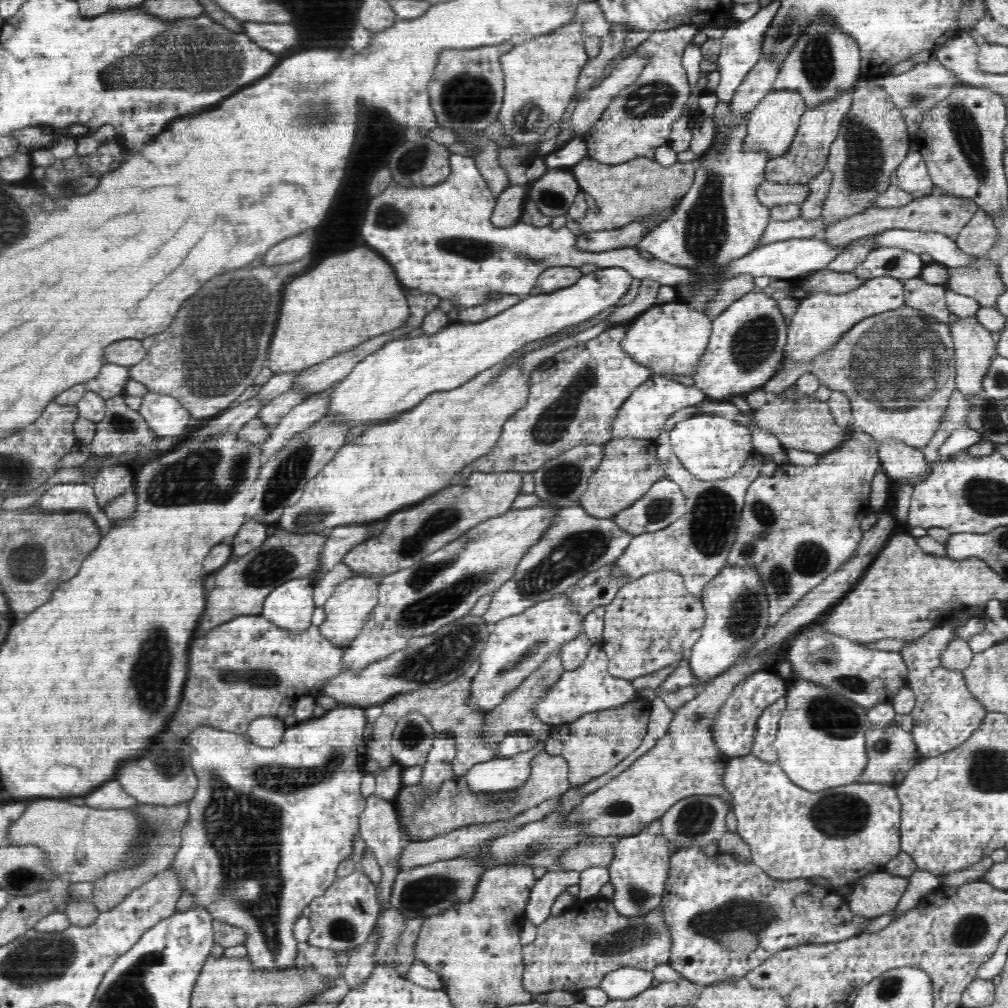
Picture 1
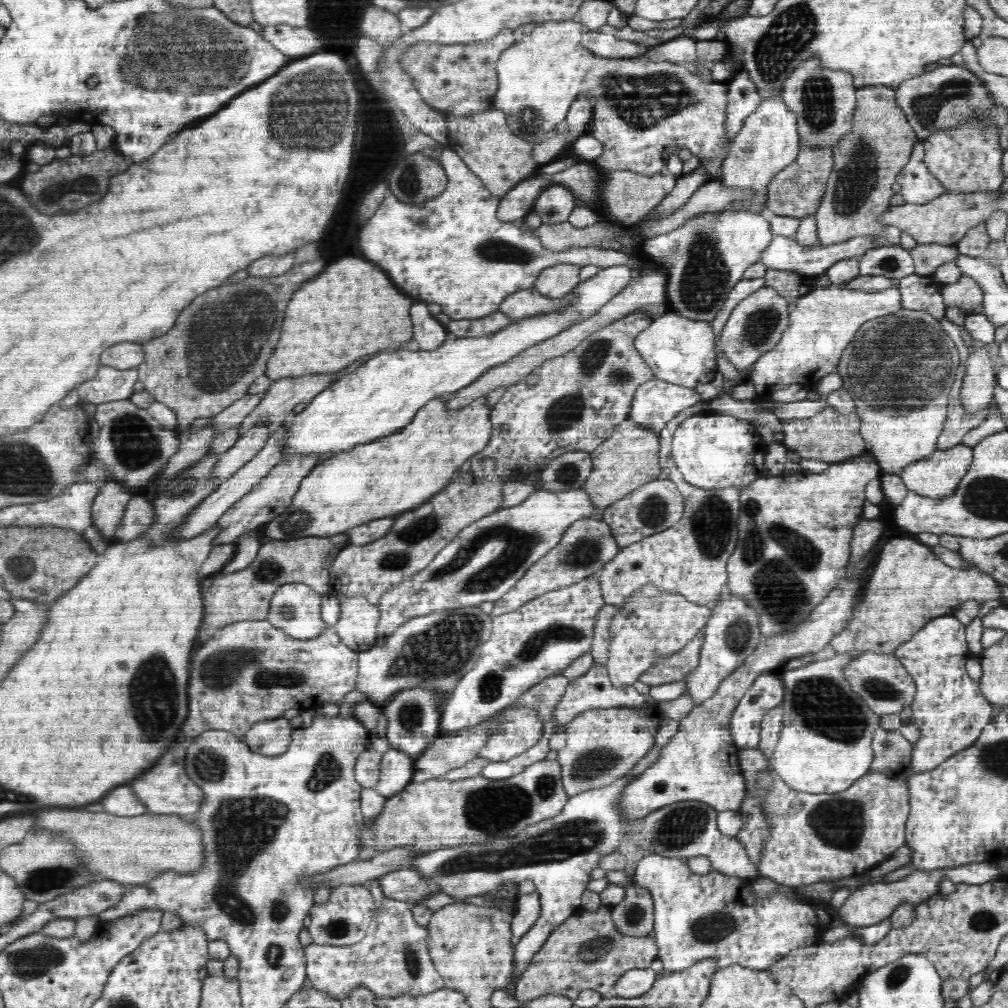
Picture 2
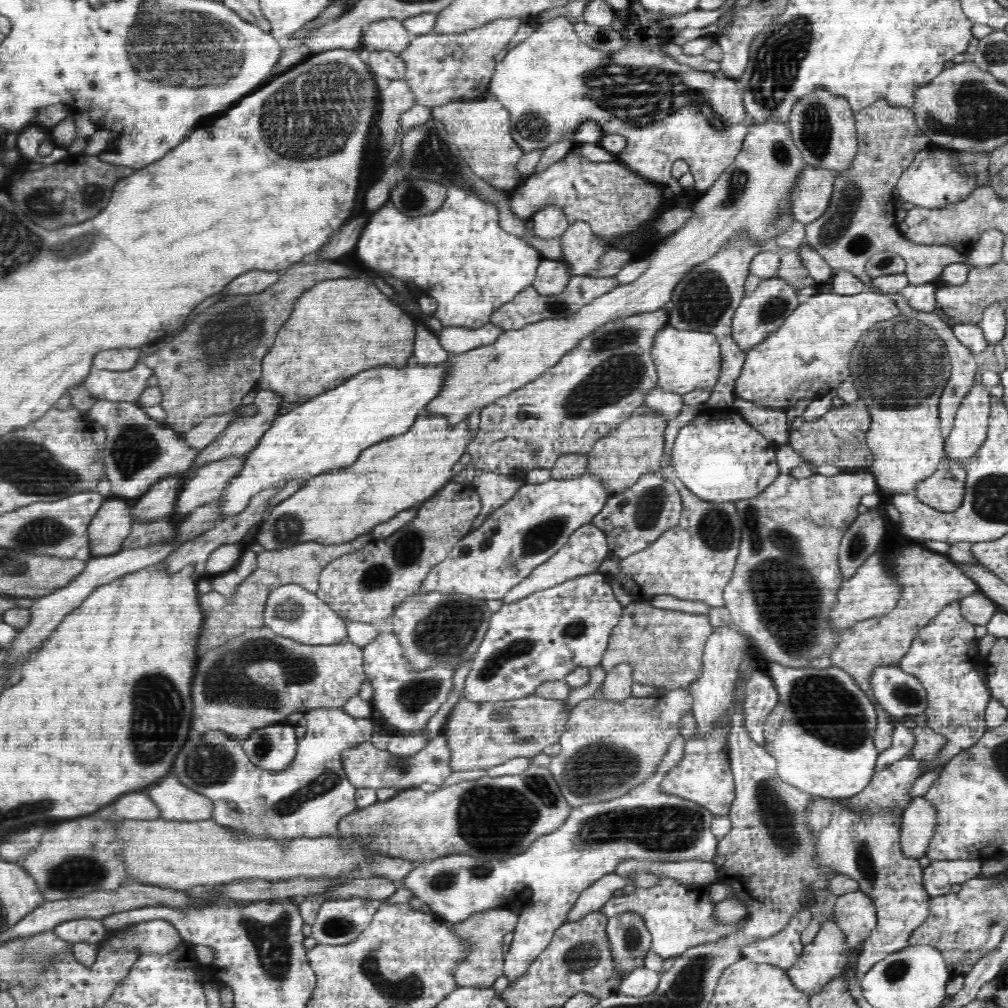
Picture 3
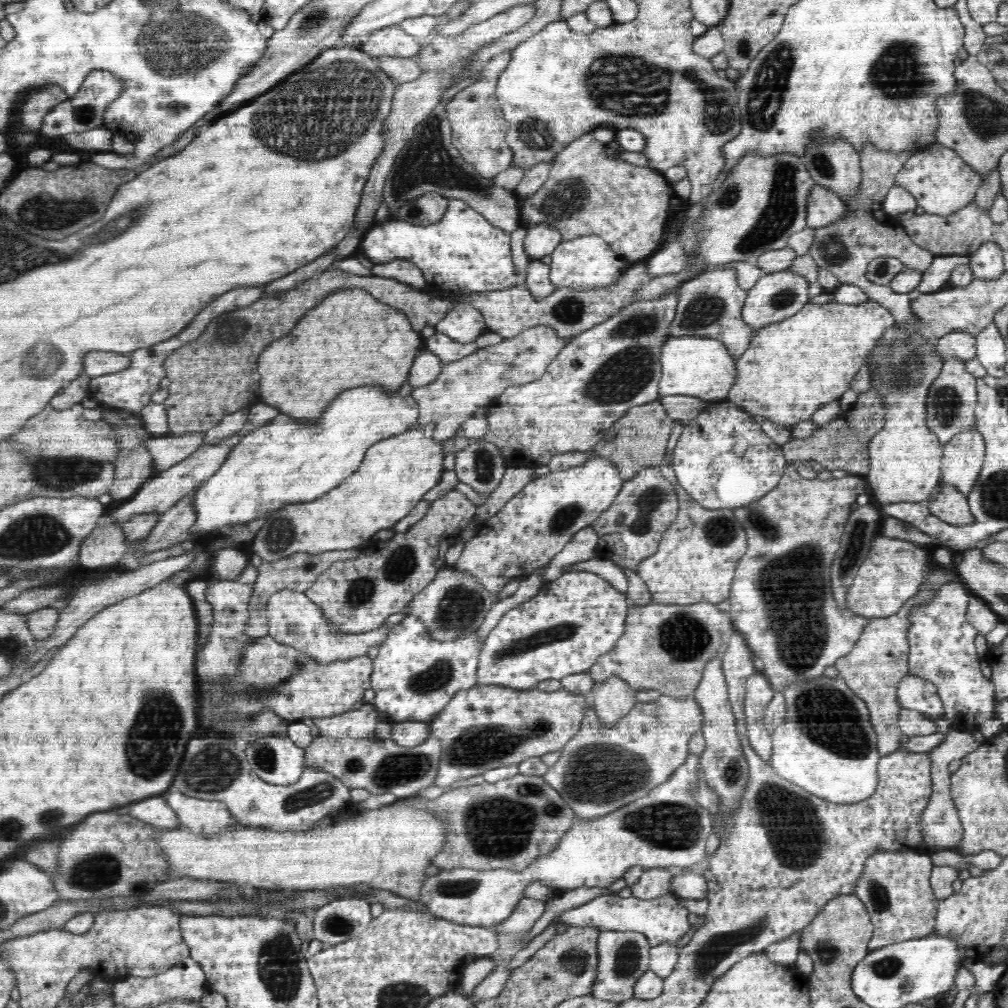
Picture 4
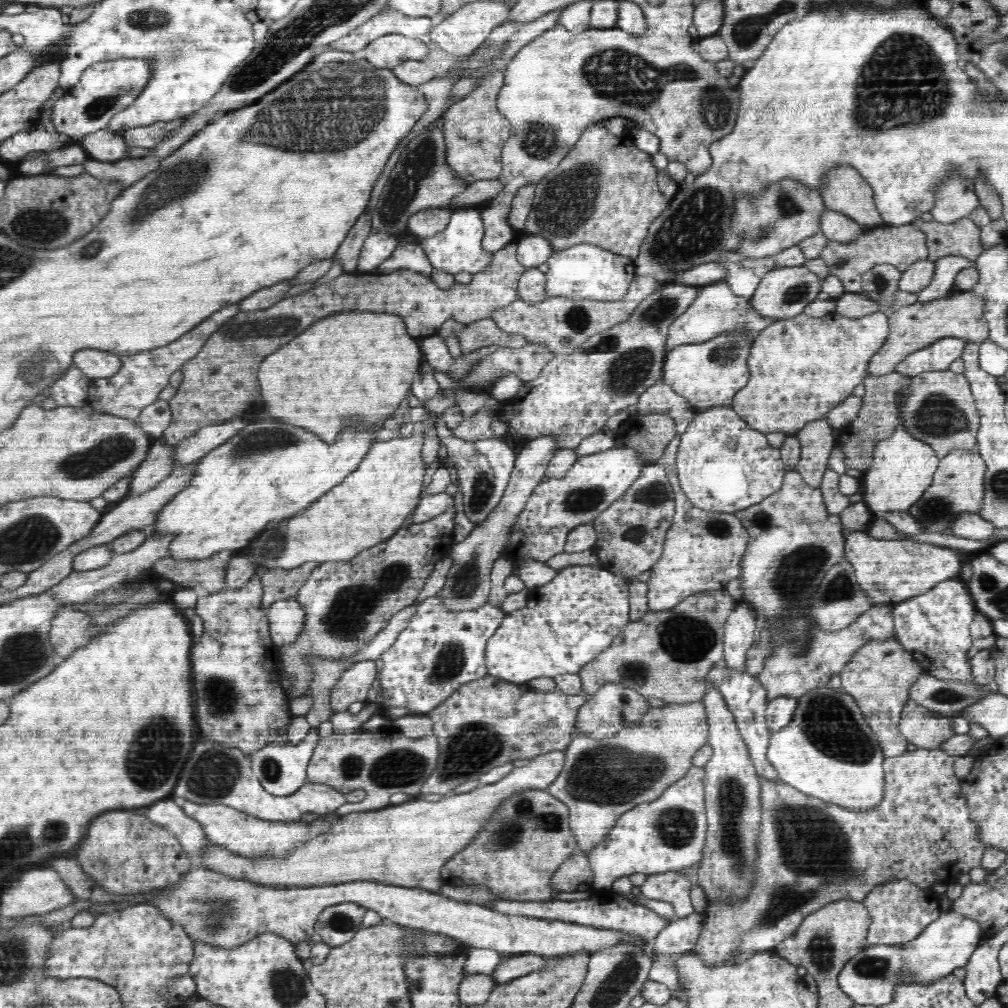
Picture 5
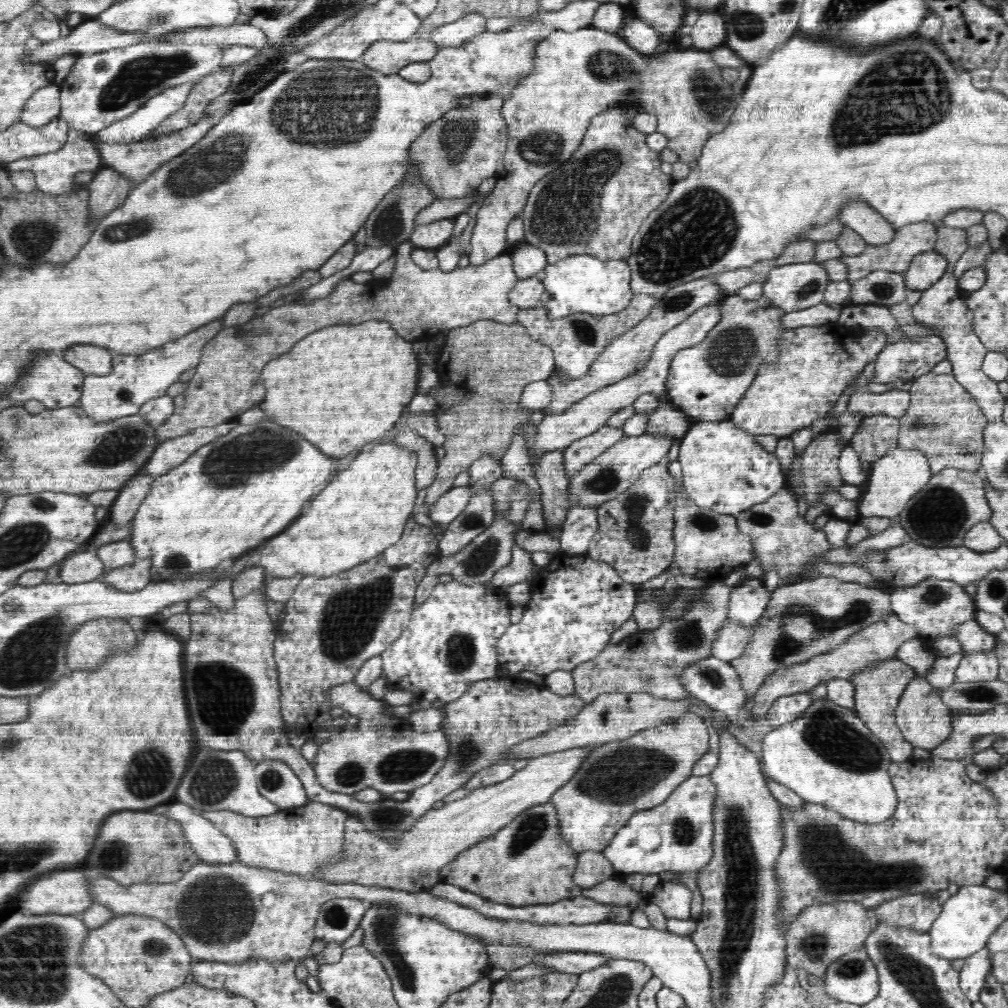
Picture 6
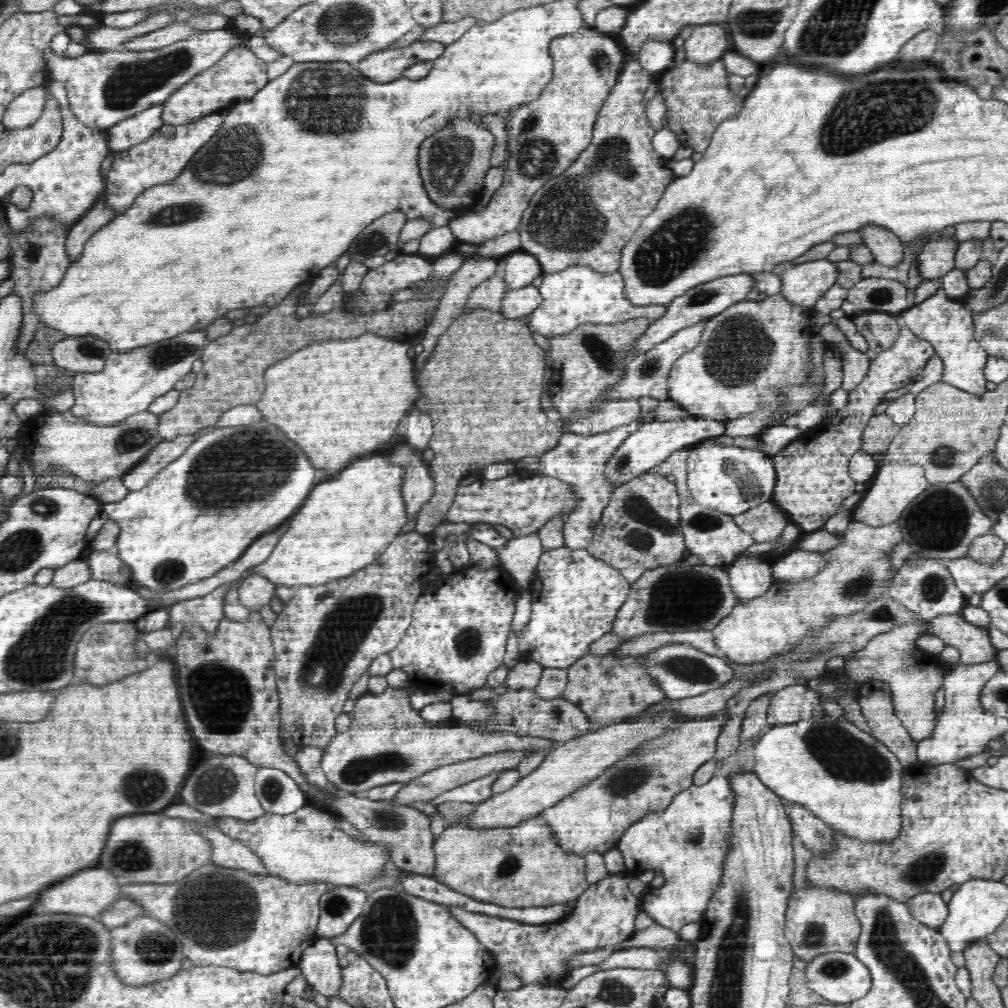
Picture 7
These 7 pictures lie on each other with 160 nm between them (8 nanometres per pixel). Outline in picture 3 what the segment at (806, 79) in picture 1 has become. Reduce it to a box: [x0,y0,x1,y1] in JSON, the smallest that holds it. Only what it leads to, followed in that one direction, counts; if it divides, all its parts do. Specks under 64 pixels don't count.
[788,90,857,174]

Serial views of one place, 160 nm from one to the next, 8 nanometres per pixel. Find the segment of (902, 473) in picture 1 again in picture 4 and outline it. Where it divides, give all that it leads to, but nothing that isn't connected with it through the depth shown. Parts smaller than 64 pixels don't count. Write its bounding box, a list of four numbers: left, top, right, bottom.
[926,486,976,526]

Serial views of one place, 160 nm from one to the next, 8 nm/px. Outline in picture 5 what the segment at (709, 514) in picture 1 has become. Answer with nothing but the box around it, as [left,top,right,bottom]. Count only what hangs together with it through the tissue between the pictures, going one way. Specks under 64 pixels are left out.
[647,434,749,612]

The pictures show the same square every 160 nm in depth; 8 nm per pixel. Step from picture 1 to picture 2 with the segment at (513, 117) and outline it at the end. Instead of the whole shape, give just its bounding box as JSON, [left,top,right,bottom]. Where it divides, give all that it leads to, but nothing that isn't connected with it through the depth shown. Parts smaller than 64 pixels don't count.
[492,19,731,178]

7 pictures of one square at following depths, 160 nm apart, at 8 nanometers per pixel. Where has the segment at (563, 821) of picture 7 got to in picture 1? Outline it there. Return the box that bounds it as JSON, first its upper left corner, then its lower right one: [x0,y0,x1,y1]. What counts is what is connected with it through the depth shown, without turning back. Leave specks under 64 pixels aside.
[561,697,651,788]

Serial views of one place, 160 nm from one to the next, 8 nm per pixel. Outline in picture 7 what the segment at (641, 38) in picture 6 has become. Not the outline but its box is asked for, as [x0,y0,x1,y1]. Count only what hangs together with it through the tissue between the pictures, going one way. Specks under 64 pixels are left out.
[638,40,675,76]

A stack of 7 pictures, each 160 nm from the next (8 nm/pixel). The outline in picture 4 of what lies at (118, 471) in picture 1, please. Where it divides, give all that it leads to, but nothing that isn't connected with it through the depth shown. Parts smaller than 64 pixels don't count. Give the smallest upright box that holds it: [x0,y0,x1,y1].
[78,515,129,571]

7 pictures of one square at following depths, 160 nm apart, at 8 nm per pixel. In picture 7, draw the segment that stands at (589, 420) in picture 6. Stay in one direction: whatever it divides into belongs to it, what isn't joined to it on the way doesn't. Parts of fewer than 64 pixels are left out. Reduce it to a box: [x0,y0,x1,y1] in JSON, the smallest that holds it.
[602,320,707,402]

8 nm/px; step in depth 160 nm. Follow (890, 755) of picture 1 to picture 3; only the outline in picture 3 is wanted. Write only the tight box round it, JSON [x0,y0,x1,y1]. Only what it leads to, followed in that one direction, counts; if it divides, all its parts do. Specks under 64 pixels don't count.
[829,544,979,754]

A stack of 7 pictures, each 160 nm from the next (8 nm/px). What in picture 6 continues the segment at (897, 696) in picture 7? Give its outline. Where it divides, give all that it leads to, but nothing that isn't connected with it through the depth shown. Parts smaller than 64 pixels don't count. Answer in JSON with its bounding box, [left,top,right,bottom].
[751,615,998,749]

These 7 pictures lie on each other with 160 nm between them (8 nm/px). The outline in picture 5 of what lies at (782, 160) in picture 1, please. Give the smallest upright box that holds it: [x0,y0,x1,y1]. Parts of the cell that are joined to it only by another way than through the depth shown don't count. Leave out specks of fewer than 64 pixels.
[820,208,864,244]

